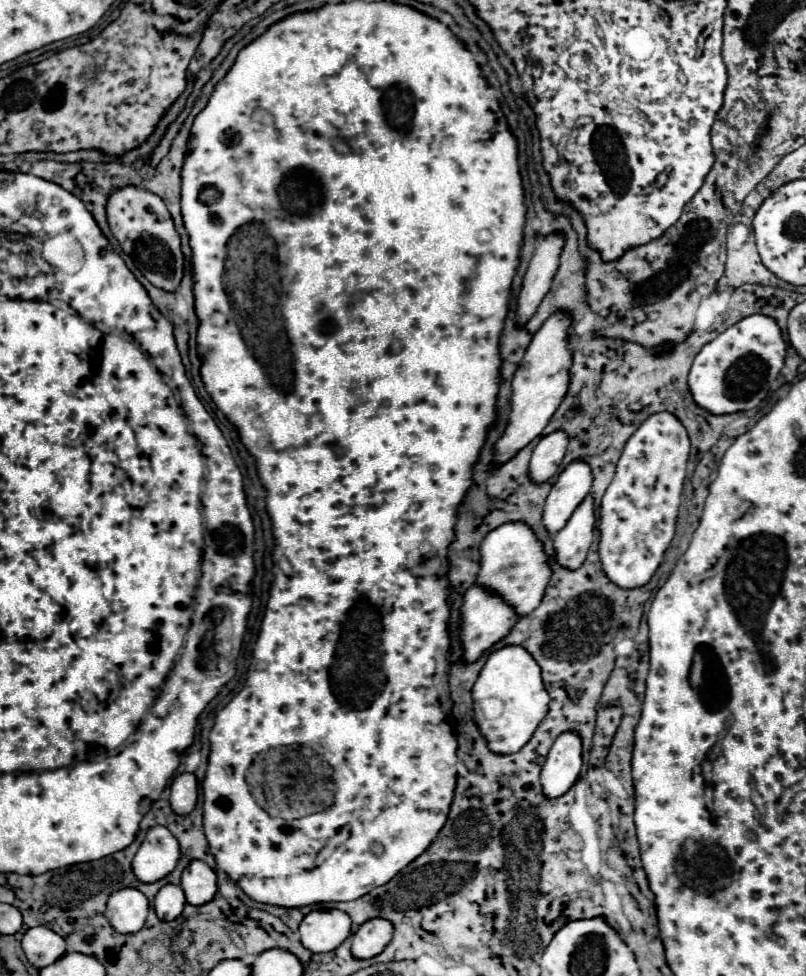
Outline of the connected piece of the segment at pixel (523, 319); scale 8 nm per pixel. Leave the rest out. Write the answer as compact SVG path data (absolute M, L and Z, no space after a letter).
M550 234L540 240L528 270L524 274L522 290L518 294L518 306L516 306L516 324L524 326L540 306L542 298L548 294L552 278L558 270L560 250L564 246L564 238L560 234Z

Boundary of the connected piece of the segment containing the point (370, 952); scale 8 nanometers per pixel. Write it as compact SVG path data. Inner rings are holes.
M374 918L360 926L352 938L352 956L358 960L370 960L378 956L392 938L394 926L388 920Z

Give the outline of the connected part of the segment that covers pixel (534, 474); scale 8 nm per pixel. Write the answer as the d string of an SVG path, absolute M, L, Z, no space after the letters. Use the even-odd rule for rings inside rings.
M552 432L536 444L530 458L530 480L534 480L534 484L548 482L558 474L558 466L564 458L566 446L568 436L564 432Z

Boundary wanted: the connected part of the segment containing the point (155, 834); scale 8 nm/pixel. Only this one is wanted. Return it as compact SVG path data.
M154 826L146 832L140 850L132 860L132 872L140 882L156 882L176 868L180 858L178 840L166 826Z

